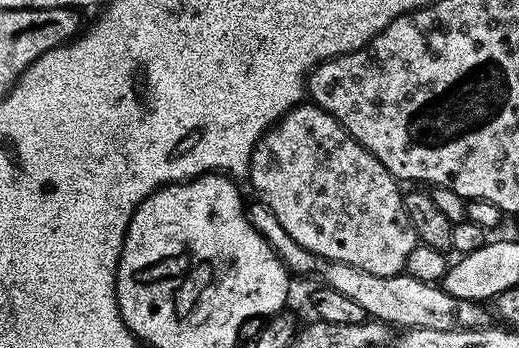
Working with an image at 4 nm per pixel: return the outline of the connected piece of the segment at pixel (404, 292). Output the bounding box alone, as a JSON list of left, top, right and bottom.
[247,202,491,330]

